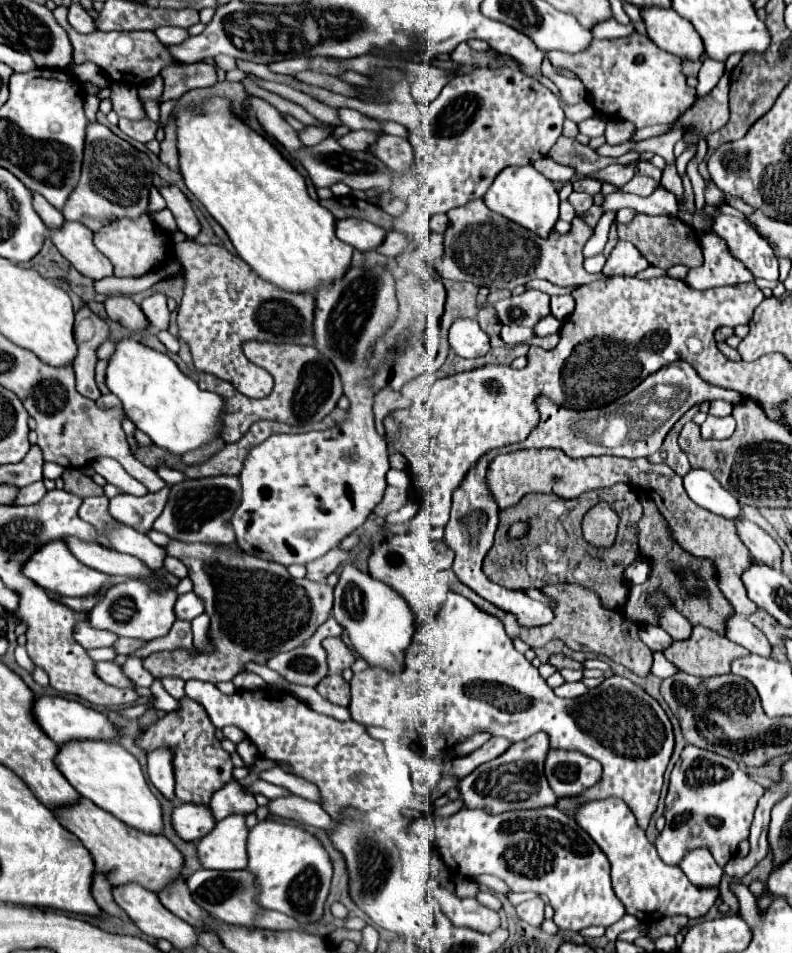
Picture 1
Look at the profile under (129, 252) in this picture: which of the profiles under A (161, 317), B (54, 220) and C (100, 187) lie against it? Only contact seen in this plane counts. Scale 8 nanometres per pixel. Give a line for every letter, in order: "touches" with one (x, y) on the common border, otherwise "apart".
A: apart
B: apart
C: touches (121, 218)

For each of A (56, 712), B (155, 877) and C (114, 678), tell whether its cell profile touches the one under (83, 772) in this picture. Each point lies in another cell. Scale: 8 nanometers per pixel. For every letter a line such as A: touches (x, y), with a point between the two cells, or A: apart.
A: touches (88, 739)
B: touches (117, 817)
C: apart

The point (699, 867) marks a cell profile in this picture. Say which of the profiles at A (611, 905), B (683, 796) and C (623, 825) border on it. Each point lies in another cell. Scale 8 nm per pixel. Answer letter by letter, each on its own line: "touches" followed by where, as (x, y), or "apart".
A: apart
B: touches (704, 848)
C: touches (693, 883)

